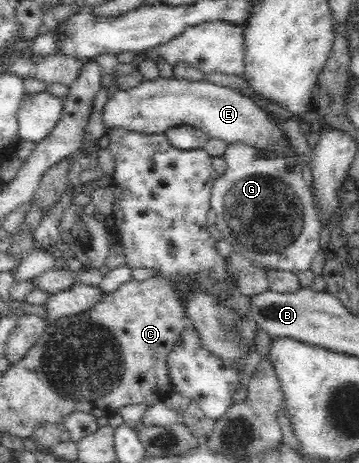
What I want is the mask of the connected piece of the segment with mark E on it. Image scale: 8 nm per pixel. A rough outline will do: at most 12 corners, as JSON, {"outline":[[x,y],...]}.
{"outline":[[158,77],[111,89],[106,131],[192,125],[293,156],[280,118],[234,88]]}

